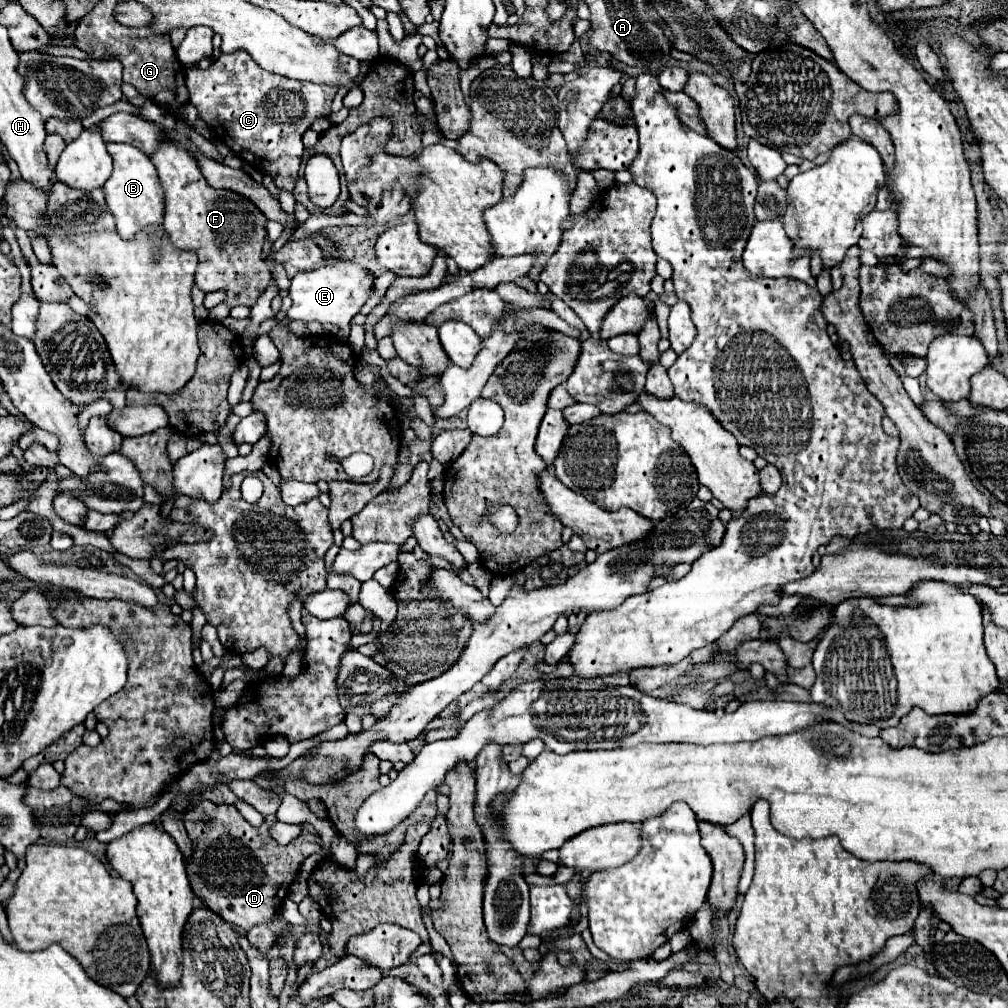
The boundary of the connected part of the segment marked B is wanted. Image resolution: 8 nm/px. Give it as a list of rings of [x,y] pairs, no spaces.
[[[107,143],[107,151],[113,157],[113,175],[107,179],[103,185],[103,191],[107,195],[107,205],[111,213],[115,215],[117,221],[117,233],[131,241],[139,231],[145,227],[163,227],[163,189],[159,183],[159,175],[155,171],[155,165],[151,159],[135,149],[133,145],[123,145],[123,143]]]

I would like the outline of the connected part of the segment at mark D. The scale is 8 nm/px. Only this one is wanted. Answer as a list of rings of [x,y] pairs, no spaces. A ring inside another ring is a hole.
[[[201,801],[191,809],[191,827],[187,827],[193,841],[191,871],[187,871],[191,887],[211,911],[245,933],[255,925],[273,919],[275,909],[277,913],[281,911],[279,907],[283,905],[301,863],[323,845],[317,835],[309,833],[307,823],[291,845],[279,845],[269,835],[275,821],[275,815],[267,815],[261,827],[253,827],[233,805],[215,805],[211,801]],[[205,817],[211,817],[211,823],[203,823]]]

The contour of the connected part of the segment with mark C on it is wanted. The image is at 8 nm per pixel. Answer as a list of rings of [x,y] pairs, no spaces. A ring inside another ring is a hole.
[[[247,51],[223,53],[205,71],[189,69],[185,81],[191,103],[215,135],[251,167],[269,175],[281,191],[293,193],[303,155],[301,137],[315,119],[331,113],[337,87],[267,73]]]

